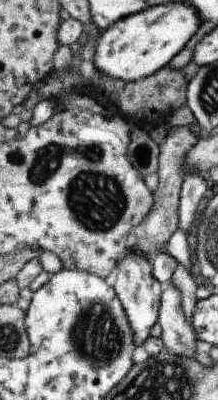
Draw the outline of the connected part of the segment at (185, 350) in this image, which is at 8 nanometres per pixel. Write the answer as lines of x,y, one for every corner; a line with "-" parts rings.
174,282
164,286
159,316
161,337
167,349
172,349
177,355
194,359
197,358
198,338
192,323
185,315
182,301
181,292

